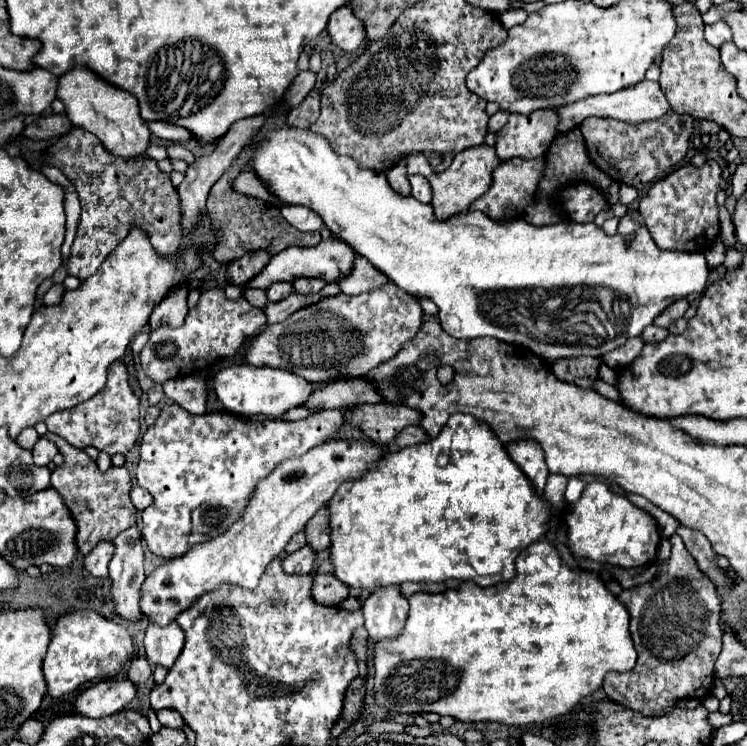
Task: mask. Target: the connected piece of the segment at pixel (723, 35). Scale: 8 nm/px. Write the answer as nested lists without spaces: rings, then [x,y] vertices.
[[[719,20],[719,22],[709,24],[709,26],[705,28],[705,40],[707,40],[709,44],[713,44],[713,46],[719,48],[723,42],[731,40],[731,30],[727,30],[727,24]]]

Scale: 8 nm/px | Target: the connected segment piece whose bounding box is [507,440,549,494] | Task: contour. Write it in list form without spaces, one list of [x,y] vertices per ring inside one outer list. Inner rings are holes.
[[[519,440],[519,442],[507,444],[507,454],[525,472],[525,476],[529,476],[529,480],[541,494],[547,474],[549,474],[545,458],[543,458],[543,448],[539,448],[535,440]]]

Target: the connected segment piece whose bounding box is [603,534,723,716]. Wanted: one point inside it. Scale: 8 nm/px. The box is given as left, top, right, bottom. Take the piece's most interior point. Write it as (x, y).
(675, 618)

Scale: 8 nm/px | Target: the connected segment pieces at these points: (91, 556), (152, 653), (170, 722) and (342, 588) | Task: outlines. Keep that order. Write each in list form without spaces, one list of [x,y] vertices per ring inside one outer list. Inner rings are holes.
[[[101,540],[87,556],[85,556],[85,568],[89,570],[89,574],[93,576],[107,576],[107,566],[109,566],[109,560],[113,556],[113,542],[107,542],[107,540]]]
[[[171,622],[167,626],[159,626],[159,624],[147,626],[145,652],[149,662],[171,668],[177,656],[181,654],[183,644],[185,644],[185,634],[177,626],[177,622]]]
[[[161,710],[161,712],[159,712],[159,722],[161,722],[163,726],[177,728],[177,730],[181,730],[181,728],[185,726],[183,718],[181,718],[179,712],[175,712],[175,710]]]
[[[315,574],[313,598],[323,606],[339,606],[349,596],[349,586],[333,574]]]

